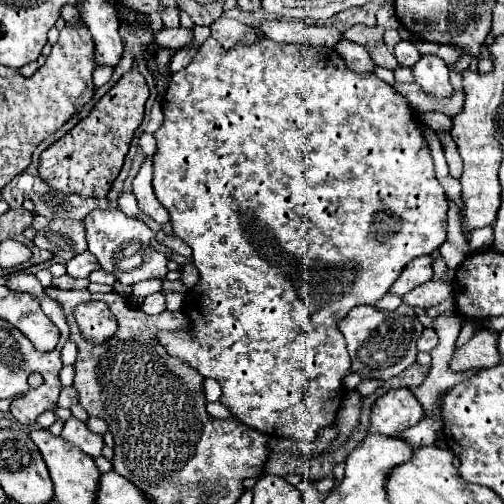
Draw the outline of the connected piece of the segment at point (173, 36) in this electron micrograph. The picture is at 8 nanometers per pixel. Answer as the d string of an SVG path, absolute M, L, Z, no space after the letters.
M162 28L162 30L154 32L154 44L158 48L180 50L190 40L192 40L192 30L188 30L188 28Z

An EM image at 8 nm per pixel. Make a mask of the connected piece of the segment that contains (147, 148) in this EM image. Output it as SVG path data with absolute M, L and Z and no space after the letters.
M145 133L139 139L144 159L156 153L156 139L153 134Z

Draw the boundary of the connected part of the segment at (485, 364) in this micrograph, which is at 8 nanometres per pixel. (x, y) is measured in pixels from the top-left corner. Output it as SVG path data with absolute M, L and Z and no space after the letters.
M488 328L476 330L468 344L454 350L452 360L450 360L450 370L464 372L470 368L492 368L492 366L496 366L500 362L496 342L498 342L496 332L492 332Z

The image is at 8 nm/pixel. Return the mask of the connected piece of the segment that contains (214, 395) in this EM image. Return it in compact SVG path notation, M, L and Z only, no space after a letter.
M206 378L204 380L204 396L206 396L206 400L216 402L220 398L220 394L222 394L220 384L216 380L212 380L212 378Z

